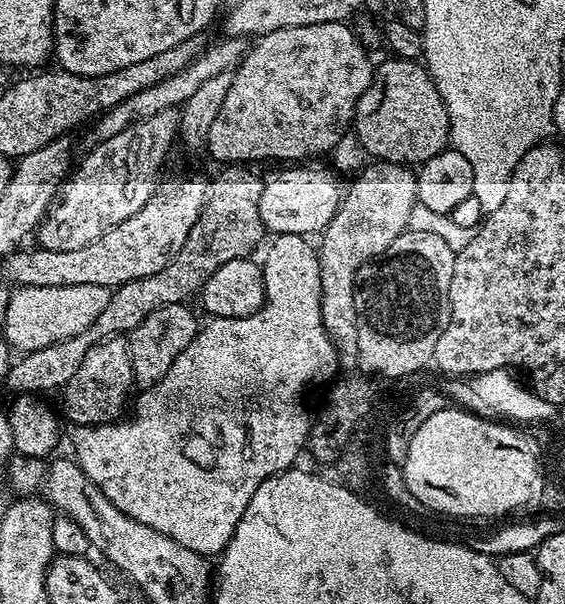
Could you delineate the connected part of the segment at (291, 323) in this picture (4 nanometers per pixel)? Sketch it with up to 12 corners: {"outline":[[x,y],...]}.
{"outline":[[301,234],[135,415],[75,426],[125,516],[222,555],[337,355]]}

